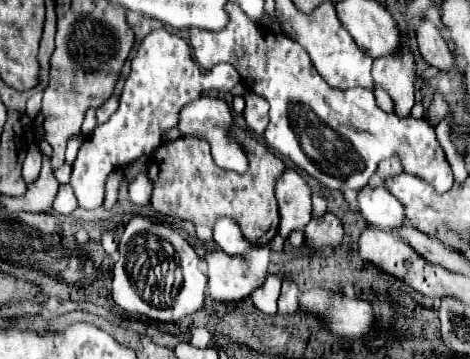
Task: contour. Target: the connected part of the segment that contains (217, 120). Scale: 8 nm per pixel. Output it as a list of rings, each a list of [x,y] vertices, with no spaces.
[[[202,95],[196,101],[188,103],[180,111],[178,131],[182,135],[194,135],[194,137],[206,139],[212,147],[212,157],[214,157],[216,165],[220,165],[222,169],[230,169],[230,171],[236,171],[236,173],[246,173],[248,165],[250,165],[248,153],[244,153],[244,145],[240,145],[240,141],[236,141],[236,137],[228,133],[228,129],[234,129],[234,125],[236,125],[236,121],[234,121],[232,109],[224,99],[212,97],[212,95]]]

